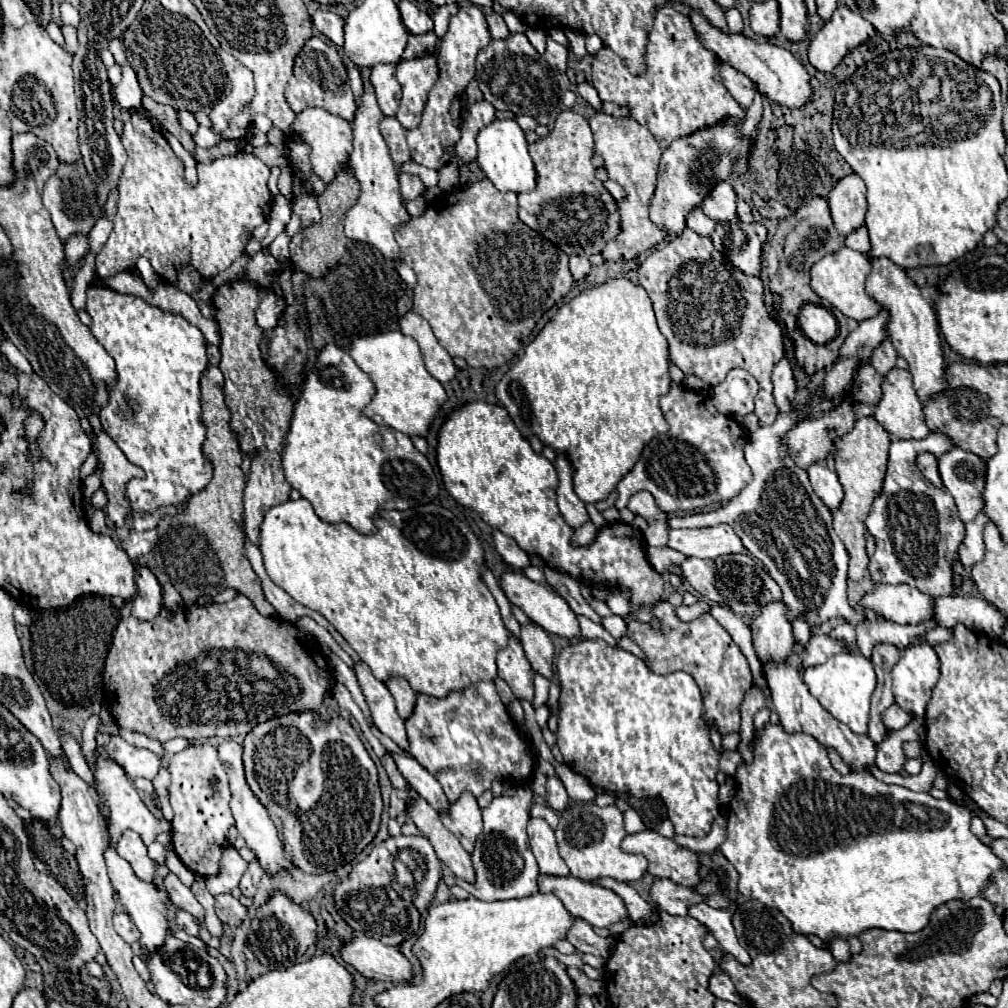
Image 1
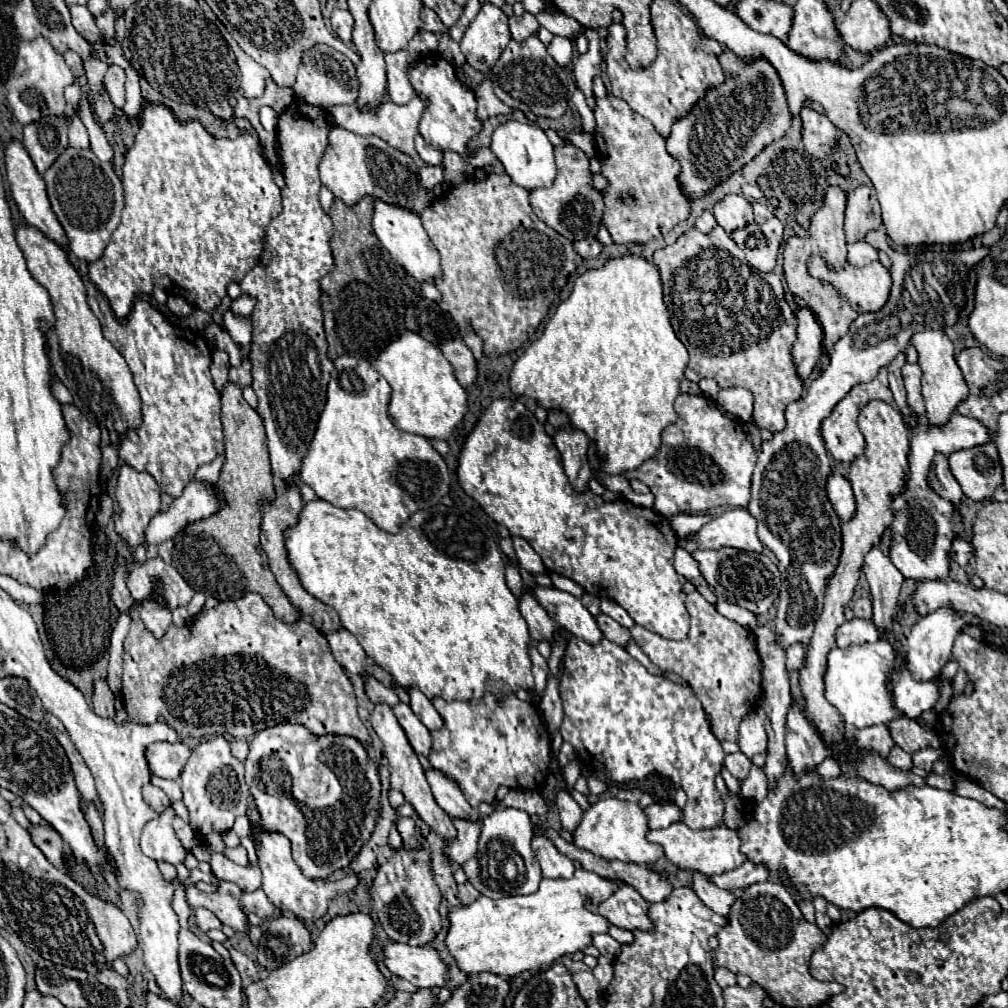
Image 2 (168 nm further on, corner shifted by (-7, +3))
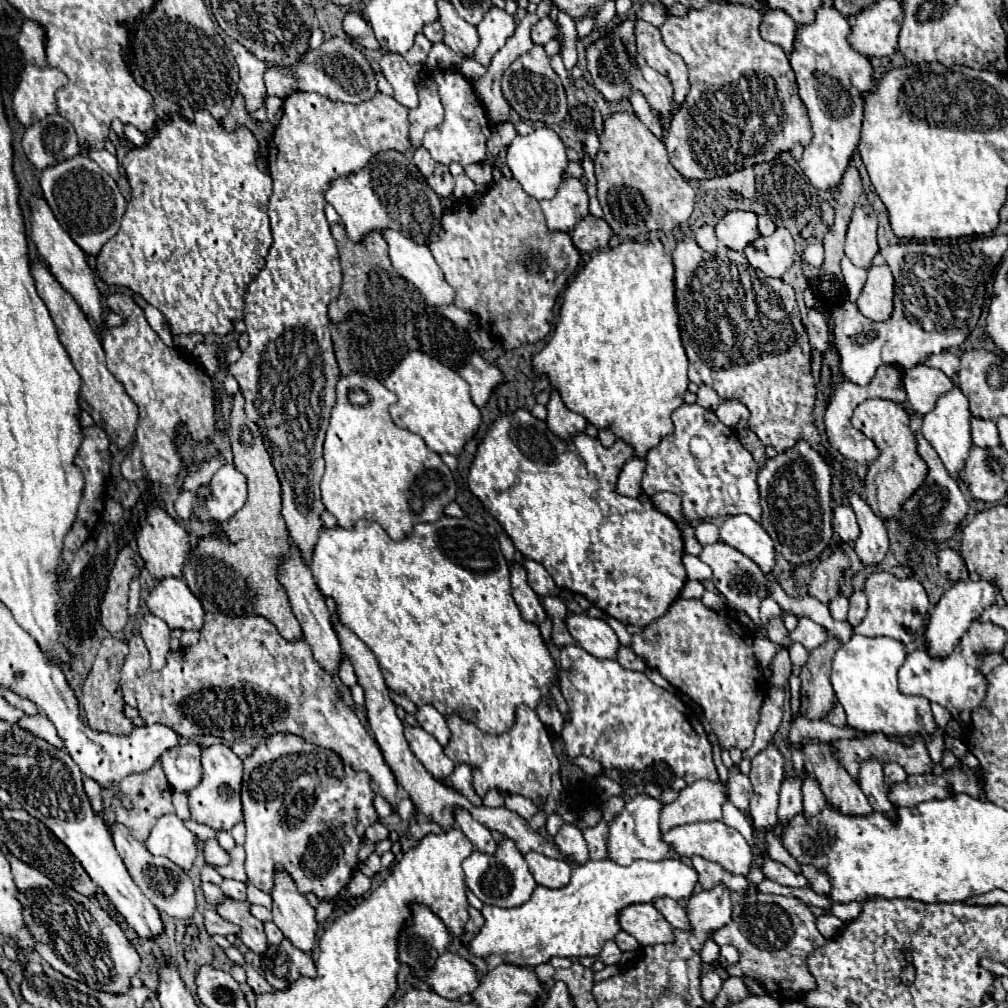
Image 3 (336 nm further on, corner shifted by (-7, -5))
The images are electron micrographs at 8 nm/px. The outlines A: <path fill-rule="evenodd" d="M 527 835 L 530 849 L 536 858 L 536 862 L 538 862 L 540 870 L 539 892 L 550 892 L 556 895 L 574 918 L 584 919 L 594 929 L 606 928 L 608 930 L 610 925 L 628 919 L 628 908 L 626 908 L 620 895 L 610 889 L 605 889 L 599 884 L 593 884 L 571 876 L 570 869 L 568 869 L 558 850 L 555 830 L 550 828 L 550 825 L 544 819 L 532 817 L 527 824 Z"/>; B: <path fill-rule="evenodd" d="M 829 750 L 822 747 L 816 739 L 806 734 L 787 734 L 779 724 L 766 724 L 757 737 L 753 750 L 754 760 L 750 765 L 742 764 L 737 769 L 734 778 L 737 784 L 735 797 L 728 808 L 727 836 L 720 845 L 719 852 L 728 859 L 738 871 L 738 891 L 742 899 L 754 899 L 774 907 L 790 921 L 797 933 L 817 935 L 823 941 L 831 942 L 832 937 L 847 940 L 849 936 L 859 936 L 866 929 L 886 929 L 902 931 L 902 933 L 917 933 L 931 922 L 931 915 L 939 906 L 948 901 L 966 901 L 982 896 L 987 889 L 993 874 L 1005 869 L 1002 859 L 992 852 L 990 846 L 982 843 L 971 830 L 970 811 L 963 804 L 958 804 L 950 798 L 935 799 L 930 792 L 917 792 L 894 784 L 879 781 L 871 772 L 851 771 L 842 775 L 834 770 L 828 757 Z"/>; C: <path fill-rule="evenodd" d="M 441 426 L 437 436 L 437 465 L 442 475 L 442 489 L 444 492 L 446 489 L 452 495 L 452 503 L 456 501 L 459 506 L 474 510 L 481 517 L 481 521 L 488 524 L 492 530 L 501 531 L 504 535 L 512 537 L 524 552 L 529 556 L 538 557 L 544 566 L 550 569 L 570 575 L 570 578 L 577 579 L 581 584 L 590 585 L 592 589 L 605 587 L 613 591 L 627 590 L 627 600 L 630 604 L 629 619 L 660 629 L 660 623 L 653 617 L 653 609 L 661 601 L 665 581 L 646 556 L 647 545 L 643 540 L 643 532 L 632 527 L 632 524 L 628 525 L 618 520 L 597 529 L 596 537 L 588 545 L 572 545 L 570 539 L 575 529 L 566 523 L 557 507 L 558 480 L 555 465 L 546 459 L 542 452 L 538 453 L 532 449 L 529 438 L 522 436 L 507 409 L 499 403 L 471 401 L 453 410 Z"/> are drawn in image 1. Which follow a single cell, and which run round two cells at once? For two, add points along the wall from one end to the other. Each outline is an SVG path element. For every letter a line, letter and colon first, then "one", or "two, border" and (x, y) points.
A: two, border (540, 874), (555, 875), (570, 875)
B: one
C: one

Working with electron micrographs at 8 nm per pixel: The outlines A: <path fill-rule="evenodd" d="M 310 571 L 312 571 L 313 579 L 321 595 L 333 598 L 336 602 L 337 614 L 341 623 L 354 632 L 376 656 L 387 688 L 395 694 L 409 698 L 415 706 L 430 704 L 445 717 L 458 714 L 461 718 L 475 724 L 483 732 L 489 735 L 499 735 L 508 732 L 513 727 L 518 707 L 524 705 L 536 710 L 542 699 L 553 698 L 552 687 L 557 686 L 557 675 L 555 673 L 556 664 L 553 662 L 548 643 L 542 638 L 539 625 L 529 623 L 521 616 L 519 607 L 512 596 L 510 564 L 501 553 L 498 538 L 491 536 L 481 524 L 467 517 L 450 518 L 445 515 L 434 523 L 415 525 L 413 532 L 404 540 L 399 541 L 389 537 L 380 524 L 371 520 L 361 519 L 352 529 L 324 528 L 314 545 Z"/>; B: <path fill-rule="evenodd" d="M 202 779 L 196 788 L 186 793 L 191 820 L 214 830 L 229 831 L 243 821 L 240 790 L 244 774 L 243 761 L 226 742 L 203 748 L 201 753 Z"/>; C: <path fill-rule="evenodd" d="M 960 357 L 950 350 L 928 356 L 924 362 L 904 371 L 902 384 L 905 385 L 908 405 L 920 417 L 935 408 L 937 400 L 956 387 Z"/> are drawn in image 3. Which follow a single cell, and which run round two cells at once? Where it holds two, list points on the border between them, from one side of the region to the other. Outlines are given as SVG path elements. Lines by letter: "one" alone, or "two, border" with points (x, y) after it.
A: one
B: one
C: two, border (921, 363), (941, 369), (954, 382)

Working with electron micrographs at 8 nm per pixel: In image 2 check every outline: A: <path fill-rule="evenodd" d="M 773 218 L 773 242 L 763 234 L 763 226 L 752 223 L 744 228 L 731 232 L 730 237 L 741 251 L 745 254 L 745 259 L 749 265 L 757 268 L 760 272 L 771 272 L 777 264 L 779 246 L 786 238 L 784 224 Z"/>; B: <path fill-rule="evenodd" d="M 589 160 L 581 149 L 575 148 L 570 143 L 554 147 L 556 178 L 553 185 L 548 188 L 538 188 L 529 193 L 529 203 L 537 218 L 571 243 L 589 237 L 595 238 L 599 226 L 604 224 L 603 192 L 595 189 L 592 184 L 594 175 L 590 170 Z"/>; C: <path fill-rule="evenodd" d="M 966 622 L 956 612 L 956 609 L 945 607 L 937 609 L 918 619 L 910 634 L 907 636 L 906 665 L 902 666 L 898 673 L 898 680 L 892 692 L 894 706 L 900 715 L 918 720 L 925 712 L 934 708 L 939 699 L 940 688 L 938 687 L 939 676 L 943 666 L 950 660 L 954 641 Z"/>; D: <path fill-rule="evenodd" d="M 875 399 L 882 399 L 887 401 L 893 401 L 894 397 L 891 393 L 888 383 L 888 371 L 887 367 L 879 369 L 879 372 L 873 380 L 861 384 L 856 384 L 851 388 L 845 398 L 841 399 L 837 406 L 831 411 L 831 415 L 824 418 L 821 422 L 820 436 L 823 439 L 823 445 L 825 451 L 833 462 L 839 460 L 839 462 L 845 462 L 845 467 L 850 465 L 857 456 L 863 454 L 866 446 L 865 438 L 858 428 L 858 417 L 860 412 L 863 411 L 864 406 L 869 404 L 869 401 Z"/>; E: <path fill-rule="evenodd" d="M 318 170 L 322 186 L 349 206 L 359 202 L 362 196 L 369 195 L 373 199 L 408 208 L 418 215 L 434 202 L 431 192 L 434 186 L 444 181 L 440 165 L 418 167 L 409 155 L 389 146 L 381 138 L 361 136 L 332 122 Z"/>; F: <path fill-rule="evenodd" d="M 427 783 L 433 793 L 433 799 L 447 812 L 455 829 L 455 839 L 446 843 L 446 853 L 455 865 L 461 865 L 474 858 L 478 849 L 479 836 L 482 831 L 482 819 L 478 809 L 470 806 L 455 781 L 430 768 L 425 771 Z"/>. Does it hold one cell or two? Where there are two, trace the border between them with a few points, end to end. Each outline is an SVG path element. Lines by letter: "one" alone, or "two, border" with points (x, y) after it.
A: one
B: one
C: two, border (906, 666), (907, 671), (915, 680), (937, 681)
D: one
E: two, border (418, 167), (418, 180), (430, 191)
F: two, border (452, 819), (456, 817), (480, 819)

